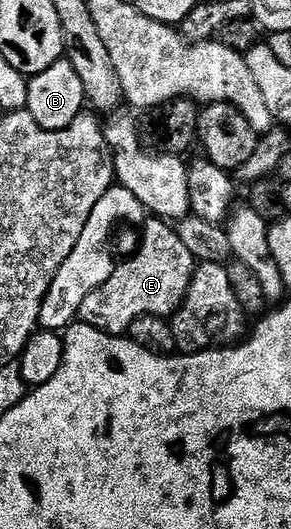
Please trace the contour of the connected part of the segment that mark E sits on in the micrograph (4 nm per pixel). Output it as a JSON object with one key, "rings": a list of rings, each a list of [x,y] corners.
{"rings":[[[146,218],[141,231],[141,244],[126,263],[118,262],[111,277],[90,293],[79,305],[77,319],[108,335],[124,336],[131,321],[144,315],[172,316],[181,306],[191,283],[195,261],[179,241],[176,230],[166,220]]]}

